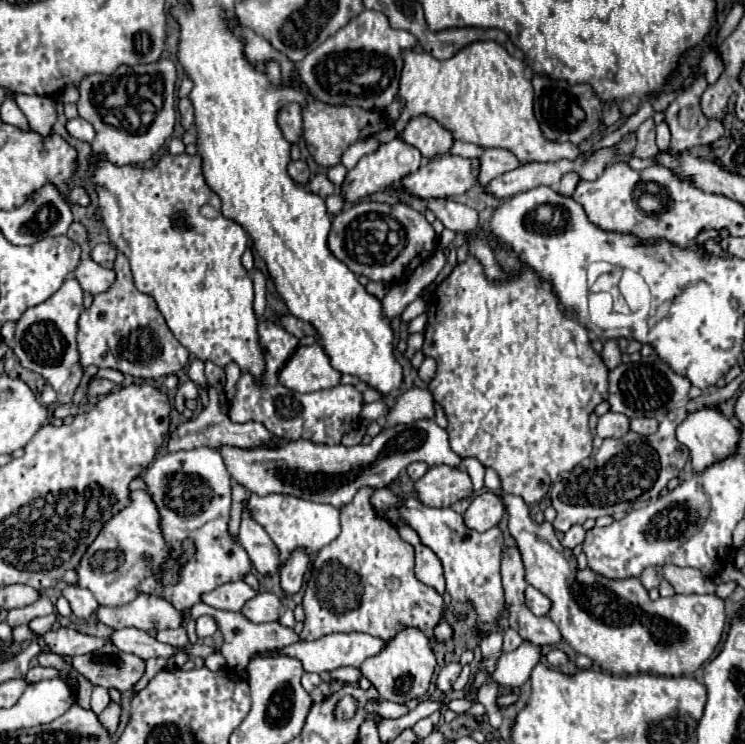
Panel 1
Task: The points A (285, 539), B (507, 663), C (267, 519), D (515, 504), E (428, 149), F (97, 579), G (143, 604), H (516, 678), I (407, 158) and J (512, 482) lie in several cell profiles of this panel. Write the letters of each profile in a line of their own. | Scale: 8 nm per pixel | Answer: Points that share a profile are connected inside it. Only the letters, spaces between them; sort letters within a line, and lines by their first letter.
A C
B H
D
E
F
G
I
J

